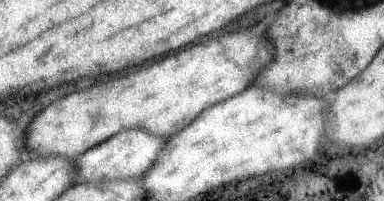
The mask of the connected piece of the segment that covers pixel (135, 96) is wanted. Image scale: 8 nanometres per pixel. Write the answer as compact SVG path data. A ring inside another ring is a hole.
M237 29L229 35L223 35L219 39L201 43L197 47L185 49L177 55L167 55L161 61L155 61L151 69L147 67L119 75L119 77L107 77L105 81L93 85L91 89L71 93L55 103L51 103L31 125L27 133L27 147L41 156L53 156L74 160L92 147L116 136L125 130L145 130L154 136L170 138L191 125L197 116L205 109L219 104L254 83L256 75L267 65L274 61L276 45L263 39L265 33L255 33L253 29Z

